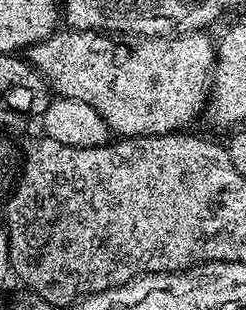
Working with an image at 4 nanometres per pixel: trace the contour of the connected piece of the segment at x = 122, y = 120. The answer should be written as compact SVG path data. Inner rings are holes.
M49 35L44 37L41 41L36 41L30 44L25 49L20 50L18 60L20 64L27 68L33 68L44 76L48 83L48 88L53 94L61 97L69 97L74 100L82 100L89 107L94 107L102 119L106 121L111 132L119 135L121 138L140 137L140 136L166 136L168 133L179 133L187 130L192 120L196 116L205 112L208 104L208 94L212 91L212 83L214 80L213 66L206 63L204 65L204 57L191 44L188 43L152 43L152 44L137 44L135 47L121 47L116 43L109 43L108 41L94 41L94 40L80 40L77 37L66 37L63 35Z

